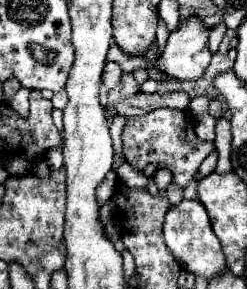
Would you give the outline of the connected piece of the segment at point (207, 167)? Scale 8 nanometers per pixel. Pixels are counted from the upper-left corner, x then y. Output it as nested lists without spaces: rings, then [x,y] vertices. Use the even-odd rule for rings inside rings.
[[[212,151],[212,153],[206,157],[206,161],[204,161],[204,163],[200,165],[200,169],[198,169],[198,175],[195,175],[194,178],[202,179],[202,177],[210,175],[214,169],[216,169],[216,151]]]

